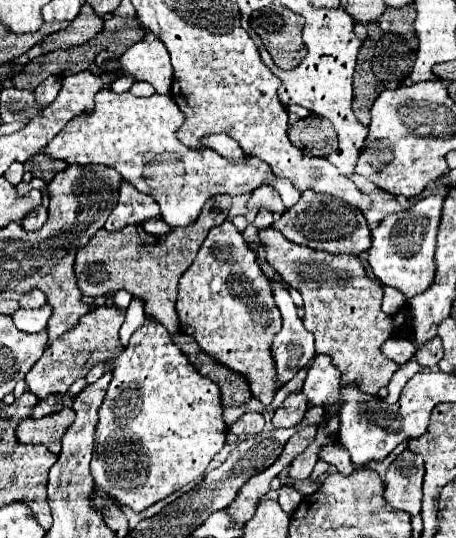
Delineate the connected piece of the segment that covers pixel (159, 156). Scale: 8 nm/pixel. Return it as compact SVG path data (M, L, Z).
M102 89L96 95L96 109L90 115L76 117L50 141L46 155L74 165L100 163L116 169L140 193L150 195L162 211L162 219L170 227L186 227L198 219L204 203L216 195L248 195L262 185L272 185L286 207L300 199L294 185L272 173L268 163L258 157L228 161L216 151L192 149L178 139L184 113L172 101L172 95L152 95L148 99L132 93L112 93Z

